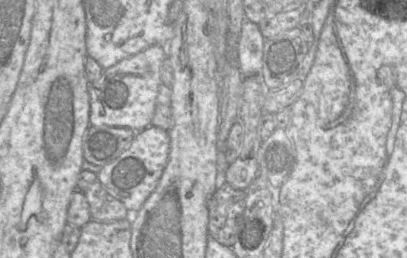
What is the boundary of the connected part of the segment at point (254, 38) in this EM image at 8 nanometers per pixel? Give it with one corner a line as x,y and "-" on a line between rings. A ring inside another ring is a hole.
245,20
236,46
236,64
243,77
260,76
264,40
259,26

